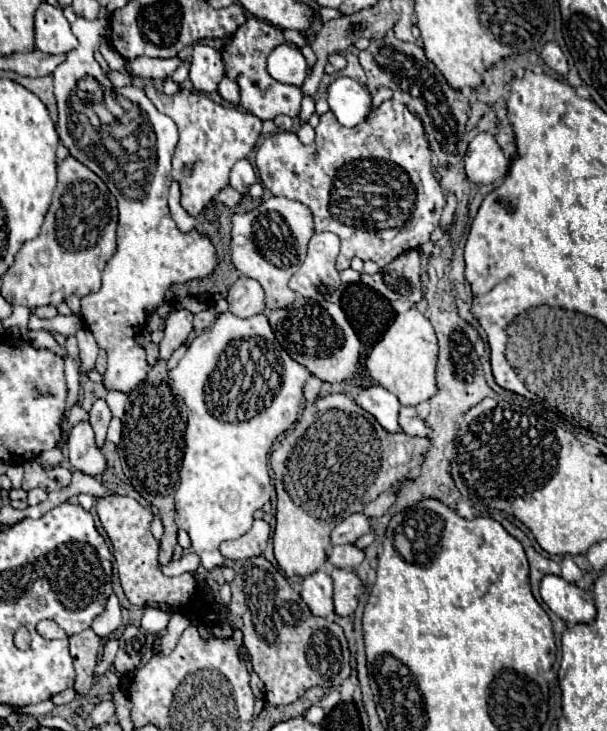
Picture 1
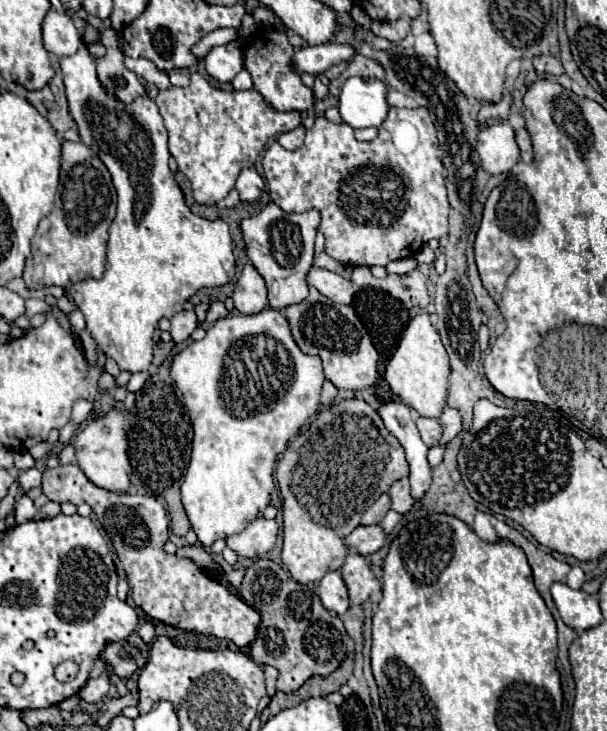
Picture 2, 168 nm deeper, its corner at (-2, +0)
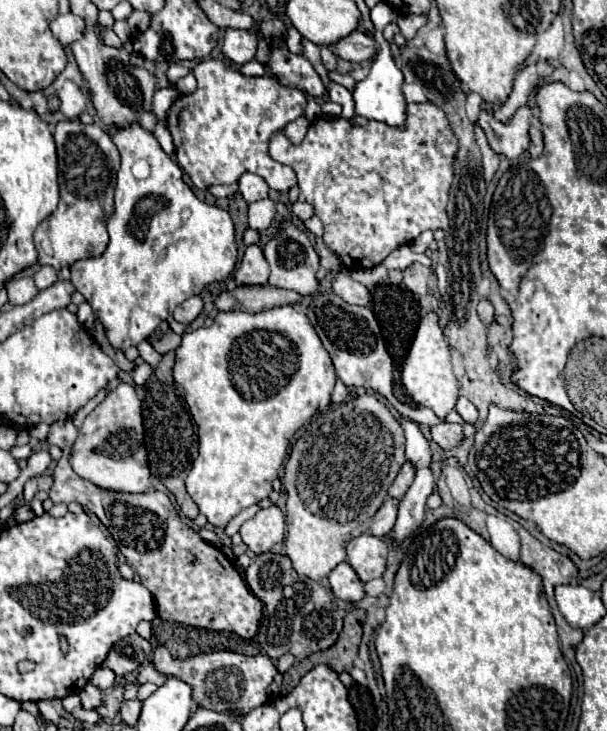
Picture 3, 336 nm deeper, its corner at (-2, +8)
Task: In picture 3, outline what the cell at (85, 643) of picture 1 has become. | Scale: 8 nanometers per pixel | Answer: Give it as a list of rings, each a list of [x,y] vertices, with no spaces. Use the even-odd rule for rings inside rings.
[[[98,667],[98,669],[94,671],[90,683],[96,685],[100,691],[106,691],[106,689],[114,687],[114,677],[116,677],[114,671],[110,671],[110,669],[106,669],[106,667]]]

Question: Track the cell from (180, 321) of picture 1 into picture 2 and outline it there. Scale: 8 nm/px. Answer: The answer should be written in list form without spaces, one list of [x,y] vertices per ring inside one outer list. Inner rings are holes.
[[[184,309],[180,313],[176,313],[172,317],[172,327],[170,327],[170,335],[174,339],[174,343],[182,343],[186,341],[192,331],[198,327],[198,321],[196,321],[196,313],[192,309]]]

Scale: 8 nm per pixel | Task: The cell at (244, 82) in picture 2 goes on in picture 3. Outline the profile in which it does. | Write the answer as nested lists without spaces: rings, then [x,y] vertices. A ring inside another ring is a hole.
[[[248,61],[248,63],[244,63],[240,71],[242,71],[244,75],[248,75],[248,77],[260,77],[260,75],[266,73],[266,71],[264,71],[264,65],[258,63],[258,61]]]

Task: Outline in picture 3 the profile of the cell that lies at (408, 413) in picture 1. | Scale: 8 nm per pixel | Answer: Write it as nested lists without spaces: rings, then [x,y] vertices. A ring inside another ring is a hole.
[[[440,423],[432,427],[432,439],[446,451],[446,449],[454,449],[462,443],[464,433],[462,433],[462,425],[456,423]]]

